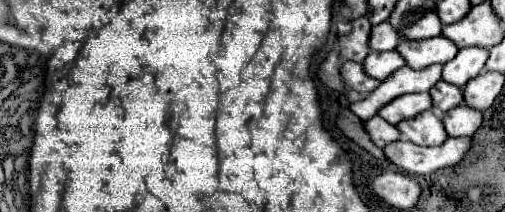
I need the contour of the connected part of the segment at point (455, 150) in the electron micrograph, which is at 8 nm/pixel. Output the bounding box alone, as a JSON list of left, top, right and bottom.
[384,137,472,175]

